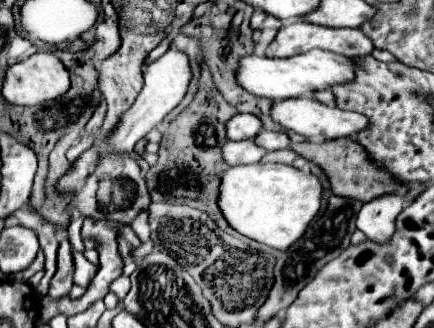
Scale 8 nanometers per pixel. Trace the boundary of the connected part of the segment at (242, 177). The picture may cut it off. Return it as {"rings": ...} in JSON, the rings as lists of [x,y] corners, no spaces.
{"rings":[[[251,164],[251,166],[233,166],[229,168],[221,178],[221,196],[219,196],[219,208],[227,222],[243,236],[257,240],[261,244],[267,244],[277,250],[287,250],[291,244],[295,244],[309,228],[311,220],[319,214],[321,206],[321,194],[323,184],[319,176],[297,170],[287,164]]]}

